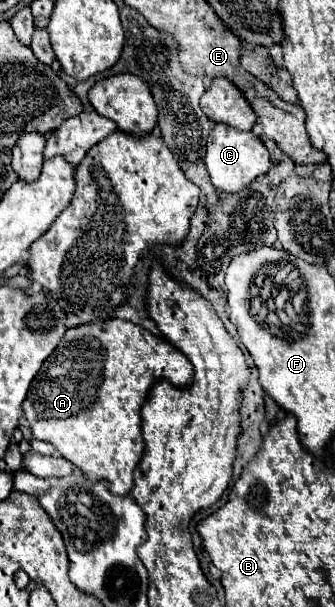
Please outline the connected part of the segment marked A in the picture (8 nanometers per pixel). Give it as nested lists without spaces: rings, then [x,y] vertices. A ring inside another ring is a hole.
[[[111,319],[105,323],[89,323],[69,329],[63,335],[57,349],[47,357],[45,365],[35,375],[23,403],[23,411],[37,439],[51,443],[67,461],[77,465],[89,481],[107,481],[113,495],[125,497],[133,487],[133,469],[143,455],[141,407],[149,397],[151,385],[157,381],[169,381],[175,387],[191,385],[191,361],[169,341],[151,335],[147,329],[131,321]]]

